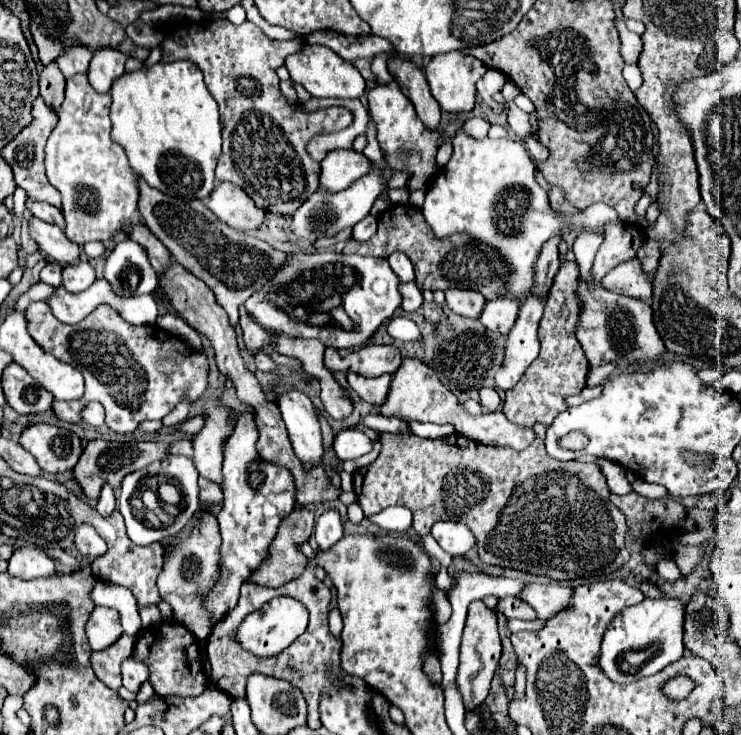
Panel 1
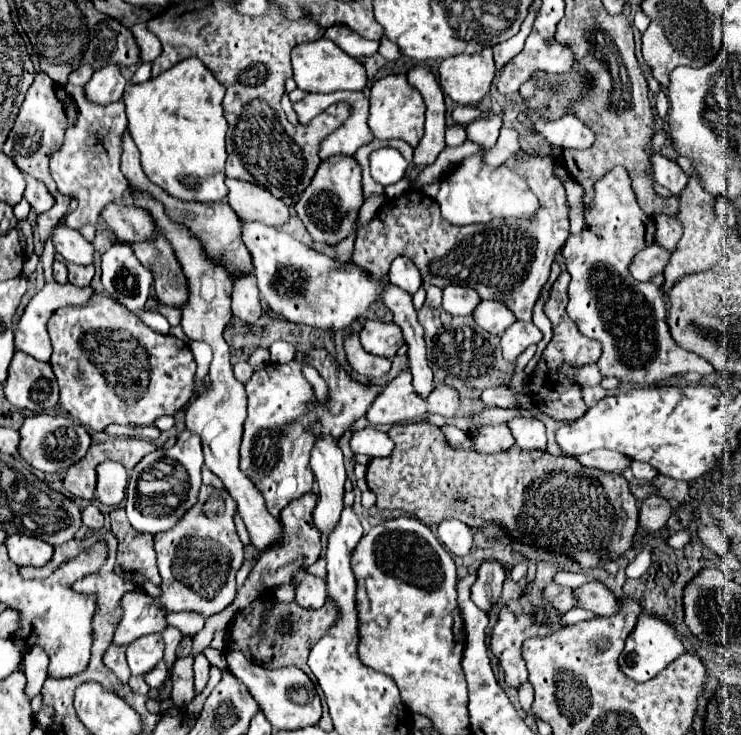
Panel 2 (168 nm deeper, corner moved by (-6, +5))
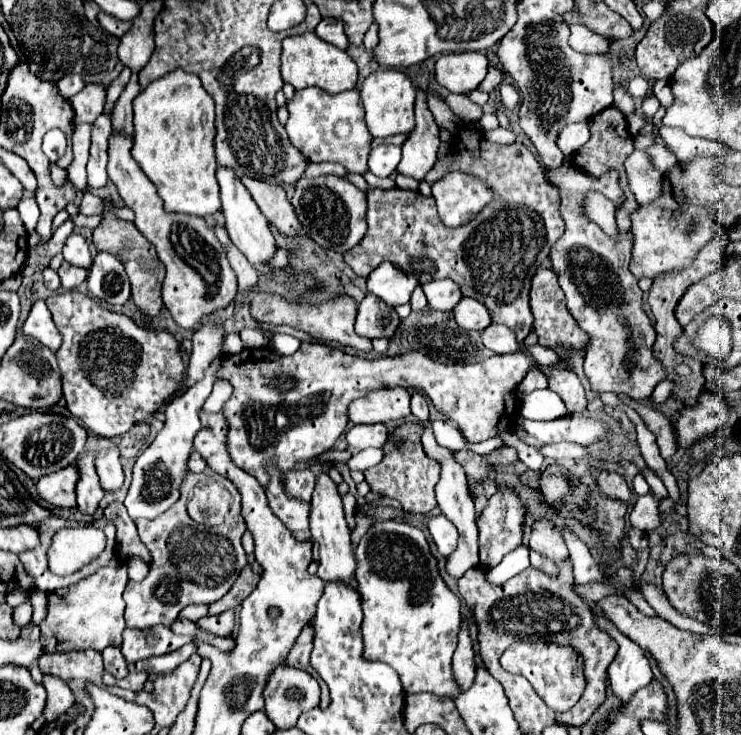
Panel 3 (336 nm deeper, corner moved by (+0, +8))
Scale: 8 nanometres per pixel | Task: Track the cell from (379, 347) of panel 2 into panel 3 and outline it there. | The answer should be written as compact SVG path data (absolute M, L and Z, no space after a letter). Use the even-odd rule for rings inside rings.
M367 295L357 309L357 323L355 323L355 331L361 337L367 339L391 339L395 329L399 327L399 315L395 313L393 307L385 305L385 301L381 301L375 295Z

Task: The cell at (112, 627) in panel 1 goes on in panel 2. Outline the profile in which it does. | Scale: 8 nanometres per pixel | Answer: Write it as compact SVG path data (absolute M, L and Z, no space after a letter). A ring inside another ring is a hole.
M203 486L195 508L189 508L171 530L153 536L157 560L163 562L163 582L161 582L163 594L151 600L151 596L145 592L127 592L127 596L123 598L125 616L113 634L113 644L125 646L137 640L139 636L163 632L167 628L169 612L191 610L209 618L225 610L235 598L237 592L235 574L243 564L243 544L231 518L235 514L235 502L231 498L225 498L225 510L221 512L221 516L215 516L211 520L203 516L201 510L203 502L211 492L213 492L211 486Z

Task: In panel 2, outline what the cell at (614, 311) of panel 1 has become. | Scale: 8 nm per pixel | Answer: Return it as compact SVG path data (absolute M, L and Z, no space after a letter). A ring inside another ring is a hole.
M615 166L609 170L601 180L593 184L595 196L591 208L585 208L585 226L579 234L571 234L563 246L563 260L567 266L567 272L571 274L569 282L569 304L567 304L567 314L569 318L577 324L579 332L597 338L603 344L603 354L597 362L599 370L603 376L615 376L621 382L629 384L639 384L639 386L655 386L665 382L671 376L697 372L701 376L713 374L711 364L703 360L701 356L683 350L669 334L669 326L665 322L665 296L661 286L655 284L641 284L635 282L633 276L629 274L629 264L633 256L643 250L653 238L655 238L655 222L643 212L641 218L641 208L635 200L635 192L631 188L629 174L623 166Z

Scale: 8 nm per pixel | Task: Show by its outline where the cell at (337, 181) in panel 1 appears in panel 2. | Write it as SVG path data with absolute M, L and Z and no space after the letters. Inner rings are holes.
M333 156L331 160L321 162L311 184L299 196L295 212L303 220L307 232L315 242L325 242L333 246L355 232L357 214L363 200L365 198L361 188L361 166L355 162L353 156Z

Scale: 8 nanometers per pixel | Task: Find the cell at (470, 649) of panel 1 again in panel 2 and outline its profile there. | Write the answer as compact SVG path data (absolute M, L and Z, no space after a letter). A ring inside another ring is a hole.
M491 560L489 564L481 564L477 582L471 588L471 600L483 610L489 612L491 606L501 596L501 586L505 582L507 574L503 570L503 564L497 560Z

